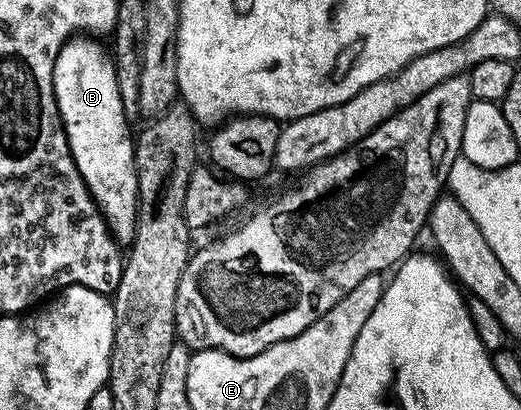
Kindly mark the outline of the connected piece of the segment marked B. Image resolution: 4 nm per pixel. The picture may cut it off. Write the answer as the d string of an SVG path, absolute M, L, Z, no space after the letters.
M71 37L54 62L54 96L76 169L119 244L134 240L138 220L135 136L120 101L113 58L94 37Z

